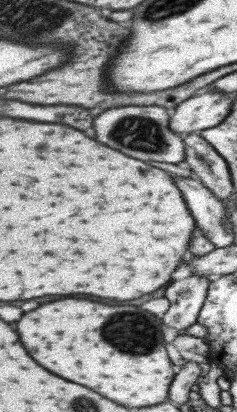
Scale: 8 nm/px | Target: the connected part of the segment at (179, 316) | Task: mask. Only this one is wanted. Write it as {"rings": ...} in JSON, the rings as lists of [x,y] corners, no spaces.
{"rings":[[[190,276],[176,280],[168,289],[165,296],[170,300],[171,307],[163,317],[163,322],[179,334],[186,334],[189,327],[198,323],[200,311],[206,303],[211,277]]]}

